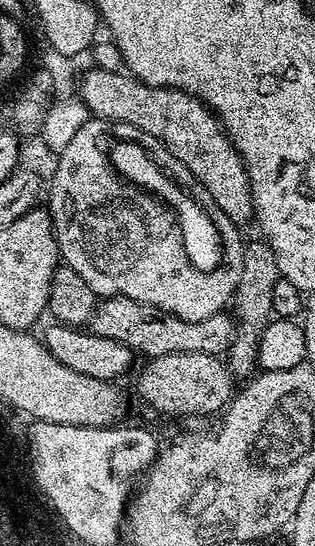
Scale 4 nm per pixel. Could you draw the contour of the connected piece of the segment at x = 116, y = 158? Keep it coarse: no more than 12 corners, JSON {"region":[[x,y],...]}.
{"region":[[136,142],[109,150],[119,177],[173,211],[189,262],[214,271],[221,227]]}

